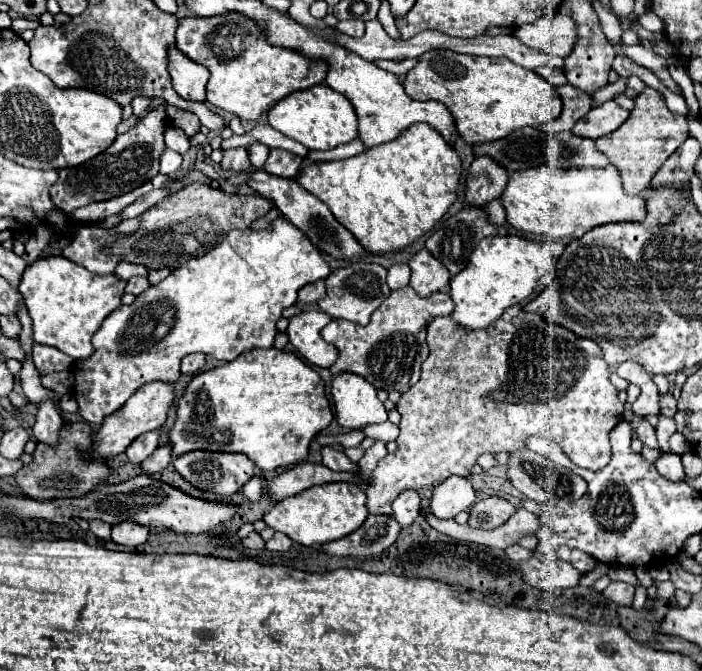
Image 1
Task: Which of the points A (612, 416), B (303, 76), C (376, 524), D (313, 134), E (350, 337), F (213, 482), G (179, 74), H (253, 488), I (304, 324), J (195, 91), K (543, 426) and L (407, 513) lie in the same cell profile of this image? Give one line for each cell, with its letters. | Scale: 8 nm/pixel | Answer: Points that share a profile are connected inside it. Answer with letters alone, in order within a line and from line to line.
A K
B
C
D
E
F
G J
H
I
L

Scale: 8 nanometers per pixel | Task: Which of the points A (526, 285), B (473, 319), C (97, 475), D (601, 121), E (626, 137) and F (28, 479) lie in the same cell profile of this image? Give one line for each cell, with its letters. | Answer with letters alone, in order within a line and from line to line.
A B
C F
D
E

